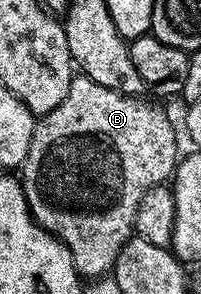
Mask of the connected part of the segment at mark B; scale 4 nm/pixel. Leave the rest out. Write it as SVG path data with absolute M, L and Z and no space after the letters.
M79 73L72 78L65 101L36 122L33 141L29 141L29 153L21 168L27 208L37 225L66 245L80 276L103 277L114 268L117 253L132 238L141 197L149 189L166 184L181 158L170 117L145 100L123 95Z

